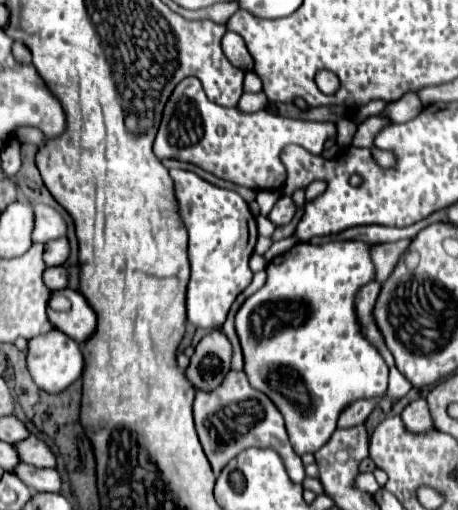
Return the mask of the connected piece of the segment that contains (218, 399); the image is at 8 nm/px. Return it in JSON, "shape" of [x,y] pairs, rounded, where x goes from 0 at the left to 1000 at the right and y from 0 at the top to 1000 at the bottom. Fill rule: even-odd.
{"shape":[[[500,725],[496,741],[487,741],[487,757],[474,757],[469,765],[456,765],[456,769],[434,765],[426,776],[426,788],[421,788],[421,816],[426,816],[426,839],[430,839],[439,875],[452,890],[469,929],[478,929],[487,922],[487,914],[496,914],[496,906],[504,898],[513,898],[526,882],[557,875],[557,878],[605,882],[614,890],[614,902],[618,902],[618,914],[622,914],[631,937],[648,949],[662,945],[662,937],[666,937],[662,906],[631,871],[614,808],[574,769],[548,761],[548,753],[539,749],[539,737],[531,729]]]}

